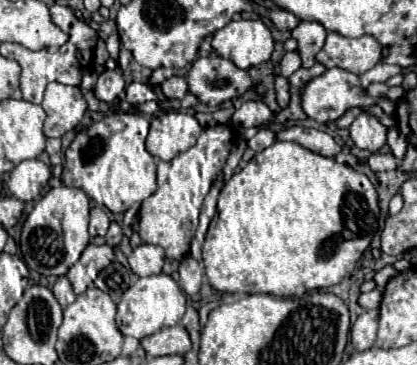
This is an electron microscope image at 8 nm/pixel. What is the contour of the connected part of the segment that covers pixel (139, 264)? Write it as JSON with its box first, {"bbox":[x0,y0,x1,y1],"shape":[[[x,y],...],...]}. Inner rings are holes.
{"bbox":[129,244,165,276],"shape":[[[141,244],[133,250],[129,256],[129,266],[137,276],[153,276],[161,274],[165,262],[165,252],[161,246],[151,246],[151,244]]]}

